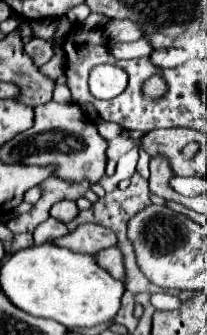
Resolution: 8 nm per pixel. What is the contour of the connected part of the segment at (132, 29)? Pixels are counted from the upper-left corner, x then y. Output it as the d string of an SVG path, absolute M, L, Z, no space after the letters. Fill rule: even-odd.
M110 20L106 24L106 34L112 42L134 42L142 38L142 30L132 20Z

